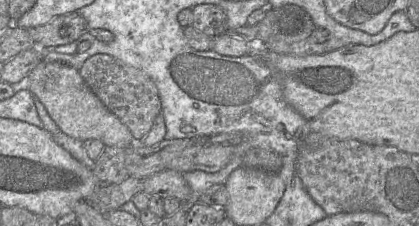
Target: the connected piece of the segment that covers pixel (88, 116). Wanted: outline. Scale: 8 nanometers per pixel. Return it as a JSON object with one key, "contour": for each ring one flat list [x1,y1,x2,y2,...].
{"contour":[[41,61,27,76,25,85,68,136,83,142,99,139,105,146,129,147,137,143,129,128,94,94,77,69,57,62]]}

